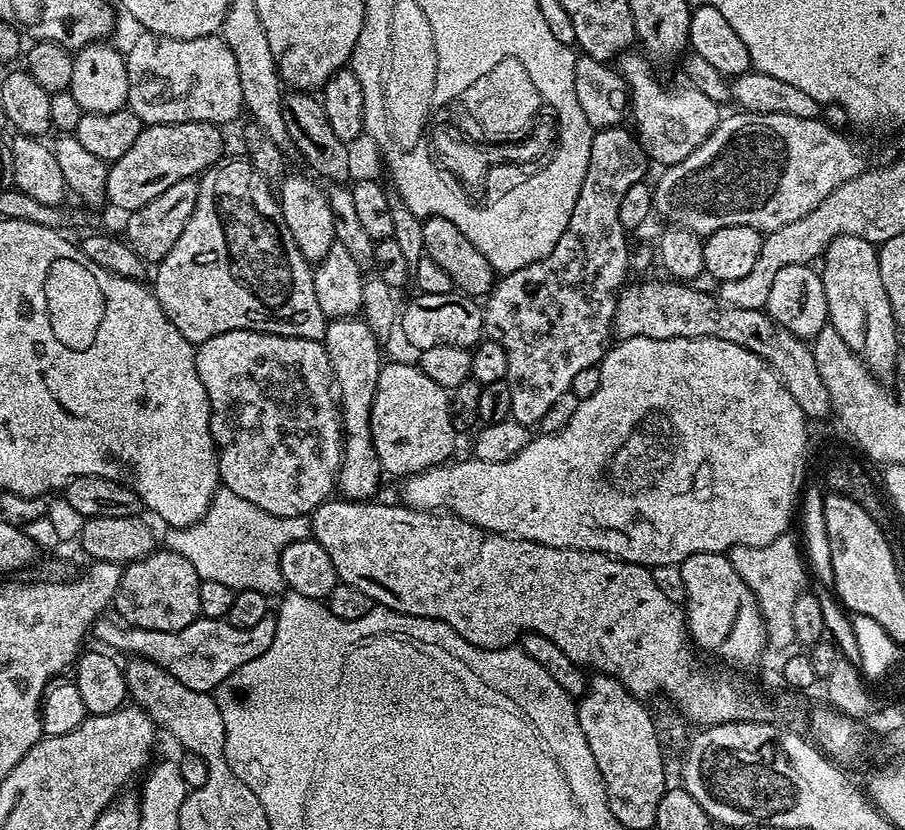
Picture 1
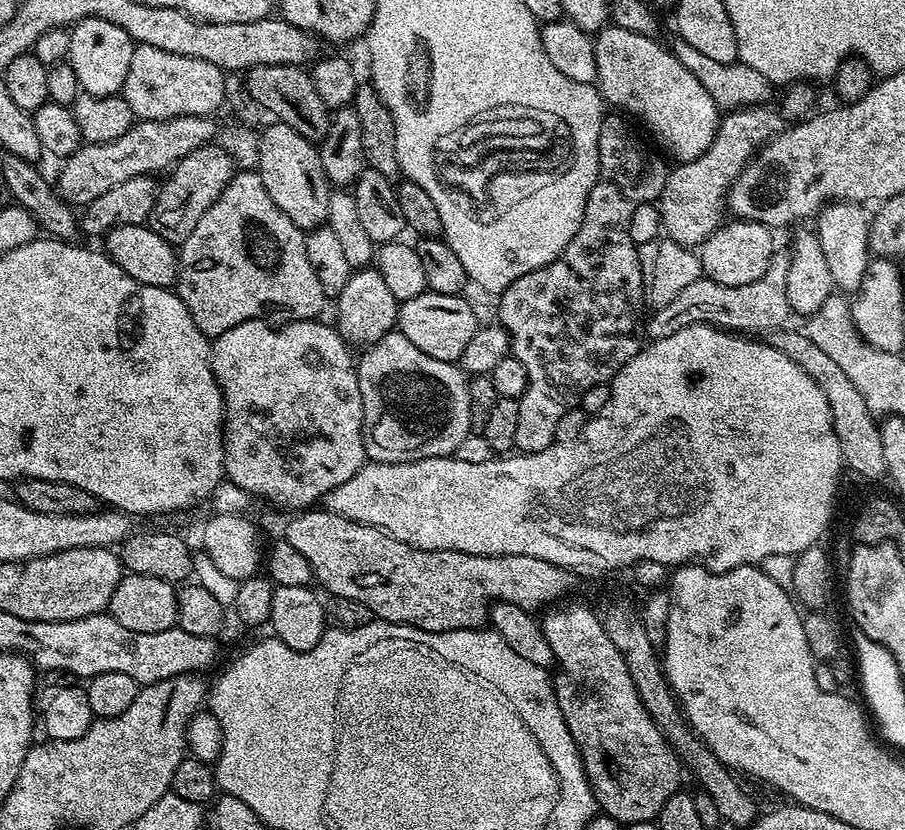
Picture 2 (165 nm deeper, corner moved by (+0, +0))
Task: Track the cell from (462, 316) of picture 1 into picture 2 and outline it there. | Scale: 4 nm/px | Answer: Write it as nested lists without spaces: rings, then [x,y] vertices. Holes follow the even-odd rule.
[[[429,291],[418,294],[418,298],[401,303],[396,328],[403,336],[410,338],[410,342],[414,342],[422,354],[430,354],[430,358],[439,360],[459,361],[462,350],[466,350],[478,327],[476,312],[464,299],[463,295]]]

